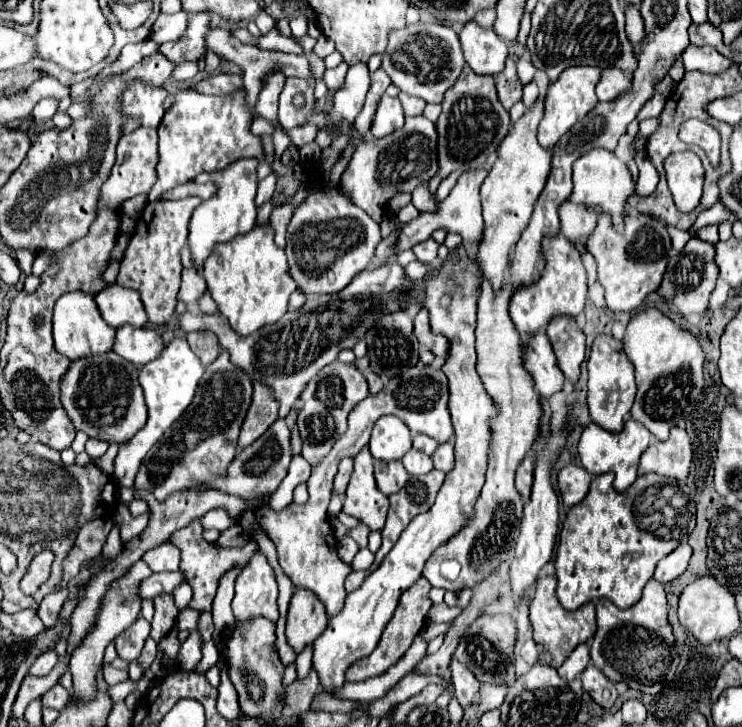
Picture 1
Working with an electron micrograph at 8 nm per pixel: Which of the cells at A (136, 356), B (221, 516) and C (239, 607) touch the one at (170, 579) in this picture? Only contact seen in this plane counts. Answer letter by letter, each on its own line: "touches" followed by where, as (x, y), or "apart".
A: apart
B: apart
C: apart

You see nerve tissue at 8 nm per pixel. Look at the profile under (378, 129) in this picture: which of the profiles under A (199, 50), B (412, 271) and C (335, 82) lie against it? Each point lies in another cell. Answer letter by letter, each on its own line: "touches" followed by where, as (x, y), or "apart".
A: apart
B: apart
C: apart

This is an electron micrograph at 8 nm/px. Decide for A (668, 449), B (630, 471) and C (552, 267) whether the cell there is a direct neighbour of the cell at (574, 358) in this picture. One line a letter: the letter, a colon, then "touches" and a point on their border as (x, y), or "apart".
A: apart
B: apart
C: touches (557, 317)

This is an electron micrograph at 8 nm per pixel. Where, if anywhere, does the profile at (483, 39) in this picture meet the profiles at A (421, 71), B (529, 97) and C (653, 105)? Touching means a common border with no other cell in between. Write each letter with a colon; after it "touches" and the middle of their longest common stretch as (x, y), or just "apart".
A: touches (461, 49)
B: apart
C: apart

